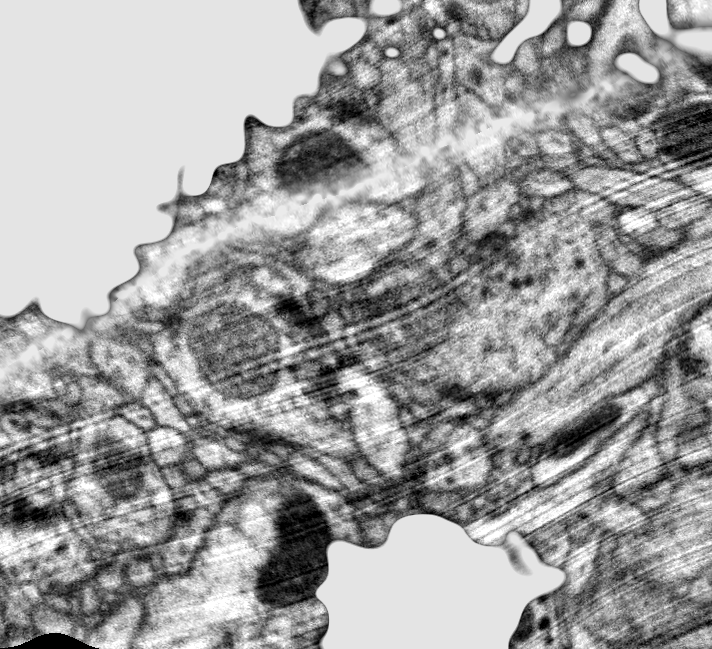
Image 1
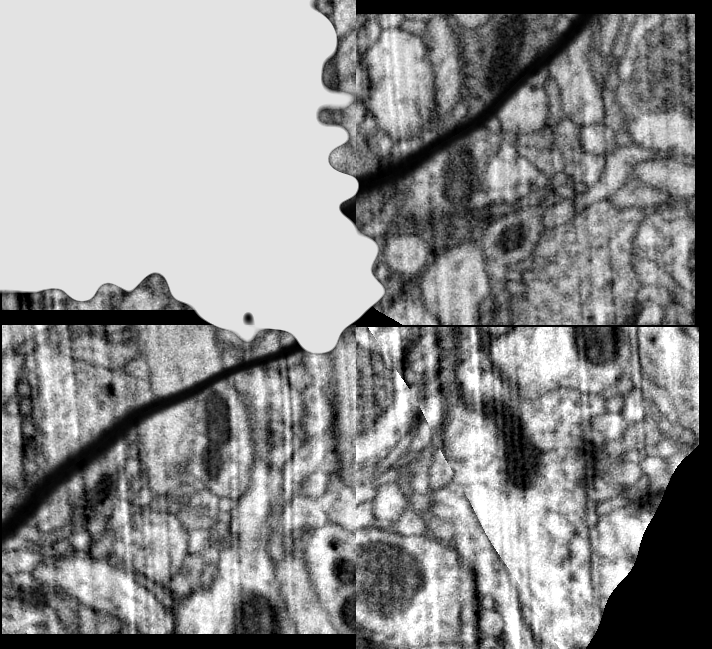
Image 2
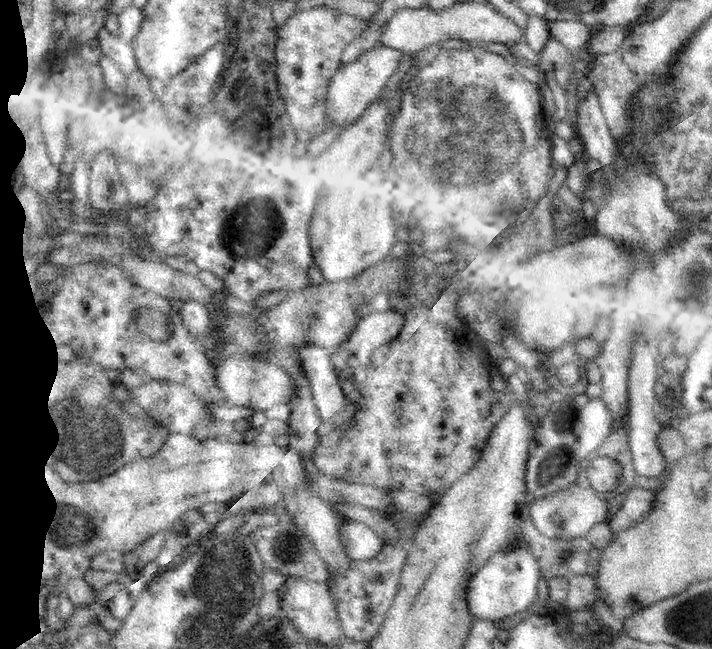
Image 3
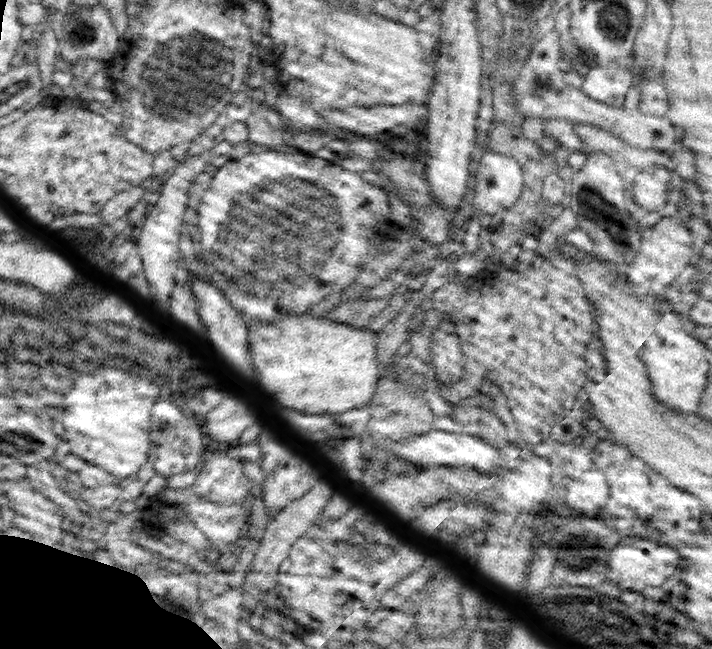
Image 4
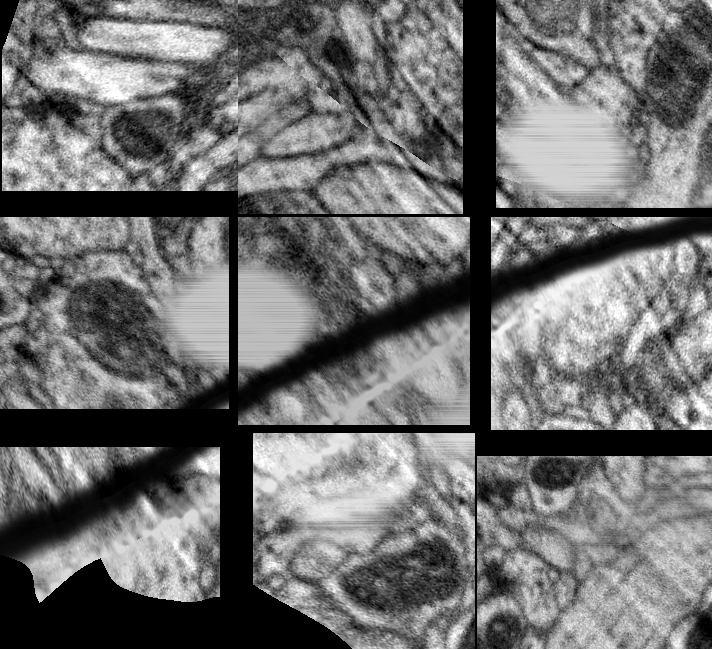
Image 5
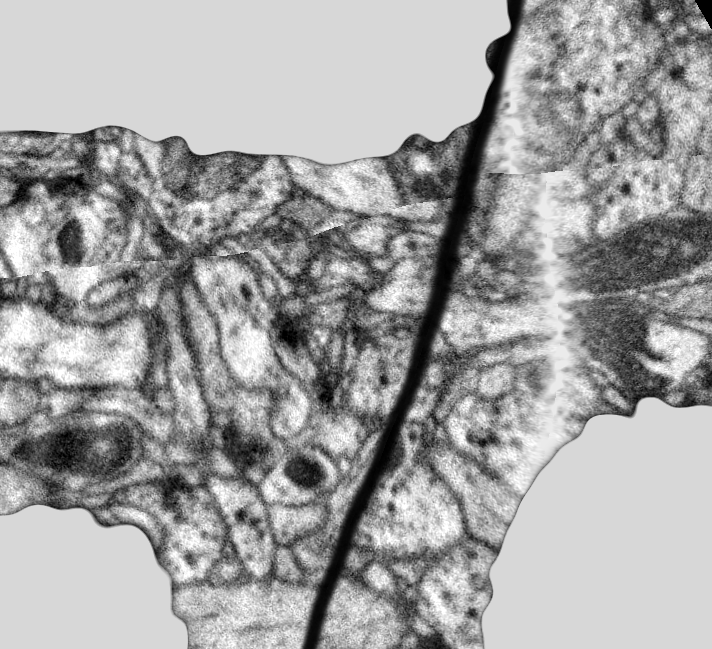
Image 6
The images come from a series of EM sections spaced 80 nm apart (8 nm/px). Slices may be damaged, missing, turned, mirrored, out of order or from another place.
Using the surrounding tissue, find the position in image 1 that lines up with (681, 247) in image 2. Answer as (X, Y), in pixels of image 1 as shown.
(103, 415)

